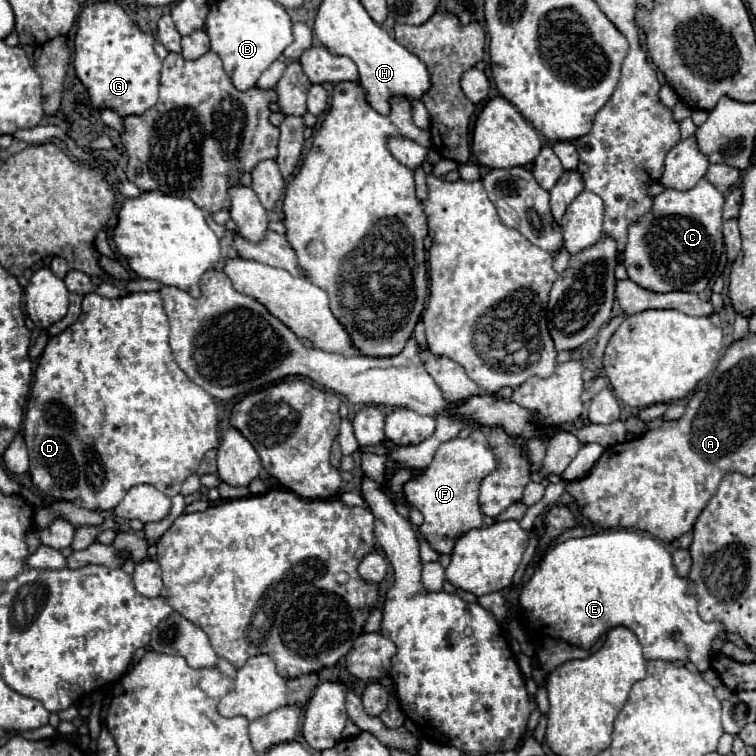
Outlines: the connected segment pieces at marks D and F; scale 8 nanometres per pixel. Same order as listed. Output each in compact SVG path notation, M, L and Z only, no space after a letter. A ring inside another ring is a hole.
M89 292L83 298L83 310L81 310L81 316L77 318L77 322L73 326L69 326L67 330L63 330L61 334L51 336L39 358L27 414L23 420L23 436L25 436L25 444L29 448L29 462L31 462L29 474L31 474L33 486L39 492L43 492L55 500L69 500L87 510L109 512L121 502L125 492L137 484L151 484L169 498L181 492L183 480L197 470L205 452L219 446L217 408L213 404L213 398L201 386L191 382L187 378L187 374L177 366L175 356L169 348L169 322L167 322L159 292L133 292L123 298L115 298L115 300L103 298L97 292Z
M479 430L479 442L469 442L469 440L461 440L461 438L453 438L451 442L443 442L439 446L439 450L435 452L435 458L427 466L427 470L421 476L417 476L413 482L405 484L407 502L425 516L425 522L419 526L419 532L429 540L429 544L439 554L451 554L455 542L463 534L467 534L473 528L481 528L483 526L481 510L479 510L479 502L477 502L479 482L481 482L481 478L491 474L493 468L495 468L495 458L493 458L491 450L487 448L487 436L483 434L483 430Z

